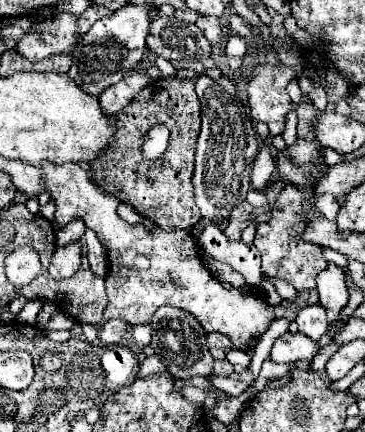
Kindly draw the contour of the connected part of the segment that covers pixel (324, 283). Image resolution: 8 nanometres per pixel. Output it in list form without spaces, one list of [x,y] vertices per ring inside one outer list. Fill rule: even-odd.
[[[329,264],[327,270],[319,272],[317,292],[319,292],[321,306],[325,306],[325,310],[327,310],[329,326],[333,326],[319,338],[319,346],[325,346],[325,344],[329,344],[329,340],[333,338],[335,332],[341,332],[347,326],[347,320],[349,320],[349,318],[341,318],[341,312],[349,302],[345,272],[339,266]]]

